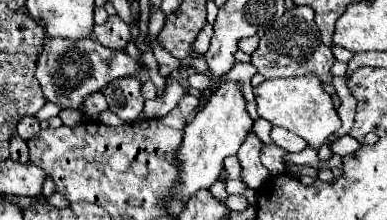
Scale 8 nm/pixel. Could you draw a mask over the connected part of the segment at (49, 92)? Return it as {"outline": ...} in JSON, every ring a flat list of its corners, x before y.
{"outline":[[44,39,44,51,38,59,36,79,42,85,44,97,62,109,78,109,82,99,94,91,104,89,110,81,124,75,138,75,142,65,132,59,126,51,106,49,100,41,80,39,80,41,62,41,62,39]]}

